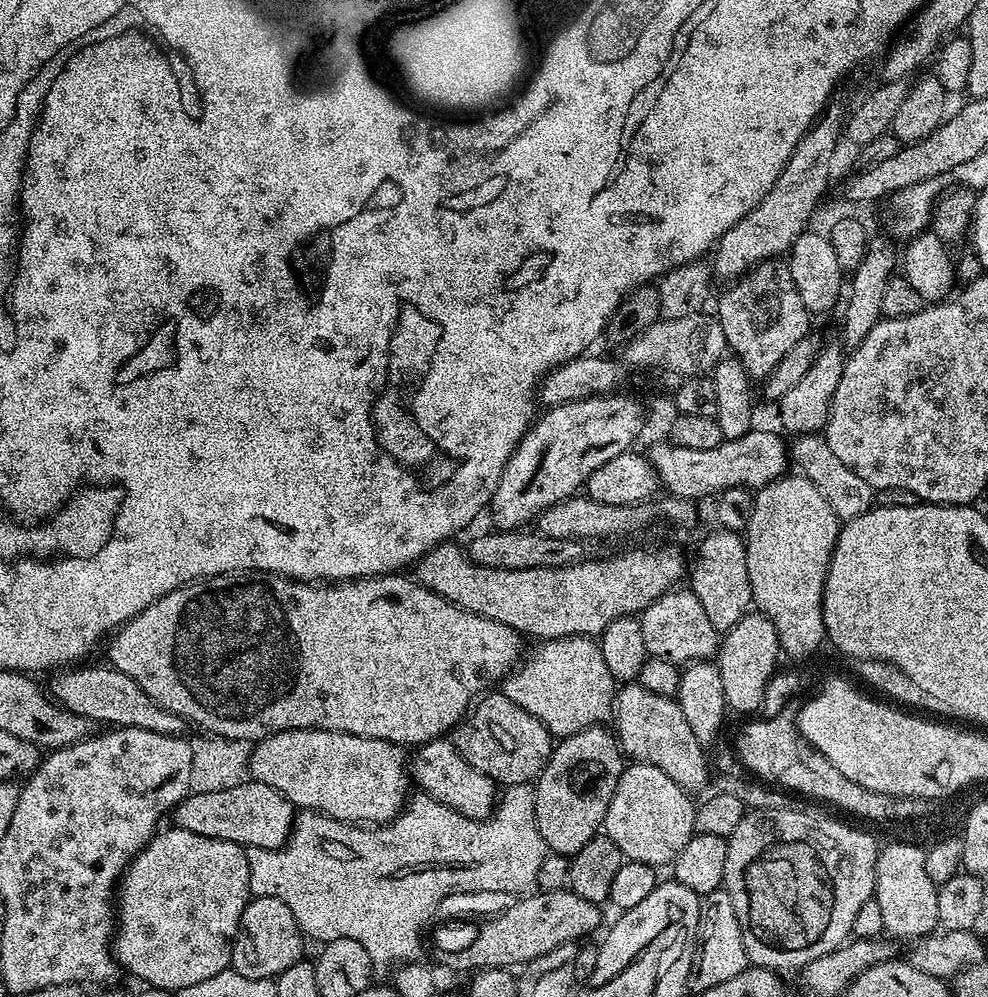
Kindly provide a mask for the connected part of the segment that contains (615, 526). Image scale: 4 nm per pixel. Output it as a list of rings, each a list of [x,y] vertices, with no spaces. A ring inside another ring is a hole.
[[[577,494],[546,509],[541,516],[536,517],[534,528],[546,538],[581,542],[604,540],[607,536],[628,536],[639,524],[648,524],[655,516],[668,524],[688,524],[695,518],[696,508],[697,505],[693,501],[671,494],[661,495],[655,503],[645,502],[626,506],[610,506],[610,502],[594,502],[587,494]]]

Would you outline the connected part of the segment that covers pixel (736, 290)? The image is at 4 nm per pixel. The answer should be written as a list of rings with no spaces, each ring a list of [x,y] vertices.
[[[776,258],[756,265],[725,288],[728,289],[721,294],[714,309],[722,326],[722,334],[726,334],[731,355],[740,361],[749,377],[753,381],[763,382],[770,370],[778,366],[786,350],[790,350],[798,338],[809,335],[810,314],[806,306],[802,306],[802,298],[798,298],[787,263]]]

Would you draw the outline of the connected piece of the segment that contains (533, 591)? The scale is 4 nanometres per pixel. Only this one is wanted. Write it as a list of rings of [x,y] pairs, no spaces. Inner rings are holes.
[[[456,542],[437,544],[419,561],[419,583],[444,600],[465,608],[479,616],[502,622],[525,637],[537,636],[537,641],[561,640],[567,636],[599,637],[608,624],[623,616],[633,616],[649,608],[662,594],[673,591],[680,579],[686,576],[686,560],[676,548],[660,548],[657,552],[624,552],[609,560],[581,558],[574,564],[561,568],[531,568],[530,570],[494,570],[490,566],[475,564],[469,560],[465,549]]]

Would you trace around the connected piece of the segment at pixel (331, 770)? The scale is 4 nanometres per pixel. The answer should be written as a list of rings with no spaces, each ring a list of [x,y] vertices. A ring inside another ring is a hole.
[[[292,728],[255,741],[249,759],[251,779],[274,786],[300,810],[320,812],[345,824],[379,826],[399,816],[410,791],[410,764],[405,749],[399,744],[378,738],[362,738],[349,732],[331,732],[321,728]]]

